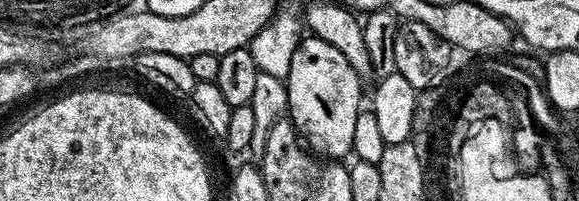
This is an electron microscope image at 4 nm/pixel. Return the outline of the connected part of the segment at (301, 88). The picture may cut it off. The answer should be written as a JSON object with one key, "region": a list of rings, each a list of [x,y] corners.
{"region":[[[313,35],[303,36],[292,55],[290,73],[284,82],[288,119],[294,124],[303,142],[323,158],[349,158],[352,153],[352,135],[356,132],[356,119],[363,108],[363,82],[344,55],[324,39]]]}

